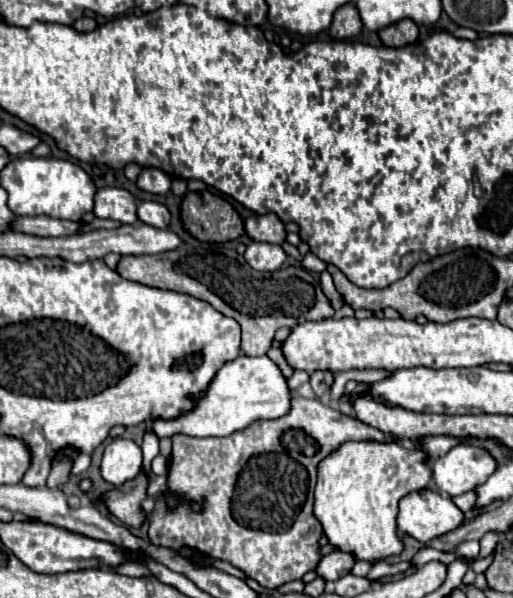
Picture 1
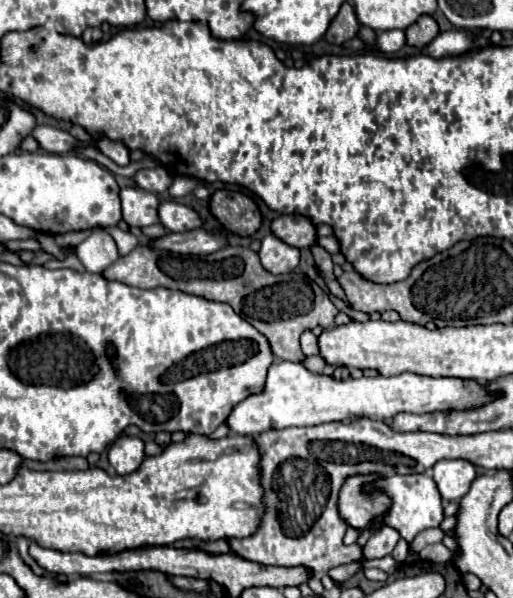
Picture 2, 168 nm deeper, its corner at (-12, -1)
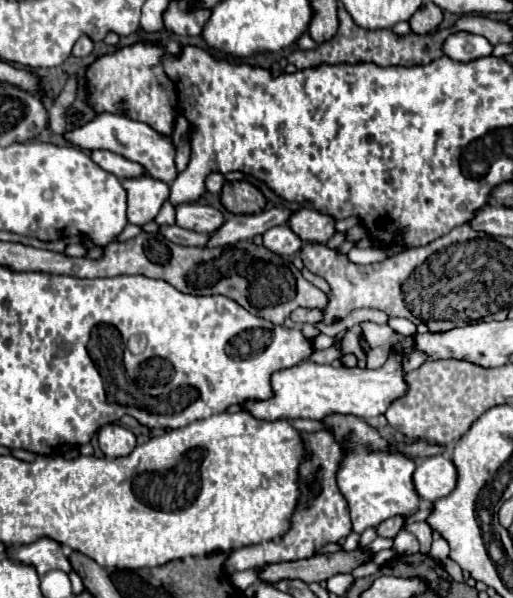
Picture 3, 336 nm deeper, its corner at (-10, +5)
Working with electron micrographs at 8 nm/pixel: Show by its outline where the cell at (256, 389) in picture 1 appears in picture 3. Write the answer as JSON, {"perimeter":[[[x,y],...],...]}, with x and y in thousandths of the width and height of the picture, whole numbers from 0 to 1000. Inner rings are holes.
{"perimeter":[[[760,592],[752,609],[737,619],[706,619],[706,615],[651,615],[639,609],[589,605],[573,615],[546,619],[530,629],[534,666],[522,669],[483,669],[476,686],[487,686],[507,702],[573,702],[573,699],[604,699],[624,702],[635,692],[690,692],[698,699],[733,699],[749,692],[764,669],[788,662],[791,639],[780,619],[776,592]]]}

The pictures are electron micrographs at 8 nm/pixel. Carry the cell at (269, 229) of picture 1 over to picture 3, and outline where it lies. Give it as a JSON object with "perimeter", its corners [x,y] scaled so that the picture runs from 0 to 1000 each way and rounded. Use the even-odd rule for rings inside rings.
{"perimeter":[[[585,348],[569,358],[561,378],[593,401],[593,405],[628,405],[635,408],[651,391],[655,368],[639,358],[628,358],[612,348]]]}

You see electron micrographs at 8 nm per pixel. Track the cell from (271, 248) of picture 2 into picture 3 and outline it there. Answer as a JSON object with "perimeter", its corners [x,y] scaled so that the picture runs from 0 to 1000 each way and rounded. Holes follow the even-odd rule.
{"perimeter":[[[550,375],[515,388],[515,411],[546,428],[565,428],[589,415],[589,401],[565,385],[561,375]]]}

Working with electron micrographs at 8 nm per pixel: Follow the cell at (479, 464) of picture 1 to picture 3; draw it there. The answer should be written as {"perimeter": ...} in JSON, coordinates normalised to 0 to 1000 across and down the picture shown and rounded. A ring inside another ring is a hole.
{"perimeter":[[[854,763],[827,766],[807,786],[807,819],[823,836],[854,836],[873,829],[889,813],[889,783],[881,769]]]}

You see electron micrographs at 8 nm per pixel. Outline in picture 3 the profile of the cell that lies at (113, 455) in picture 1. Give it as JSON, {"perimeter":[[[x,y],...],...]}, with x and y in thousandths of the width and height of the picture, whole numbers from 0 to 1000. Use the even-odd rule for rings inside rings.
{"perimeter":[[[203,709],[191,719],[191,746],[211,766],[250,763],[265,746],[265,729],[234,709]]]}

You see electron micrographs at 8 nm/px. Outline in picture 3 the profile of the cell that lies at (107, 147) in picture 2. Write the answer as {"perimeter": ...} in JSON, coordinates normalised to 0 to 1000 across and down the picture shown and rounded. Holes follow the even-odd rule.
{"perimeter":[[[191,191],[179,204],[168,204],[136,221],[129,221],[129,231],[164,247],[164,251],[187,251],[187,247],[199,247],[199,251],[214,251],[214,254],[226,254],[257,271],[269,271],[281,278],[281,284],[331,308],[347,284],[343,284],[343,274],[339,274],[339,261],[343,261],[343,244],[339,244],[339,234],[335,234],[335,224],[324,224],[316,227],[312,221],[304,221],[300,214],[292,214],[288,207],[281,204],[265,204],[265,201],[253,201],[246,194],[230,194],[230,191]]]}

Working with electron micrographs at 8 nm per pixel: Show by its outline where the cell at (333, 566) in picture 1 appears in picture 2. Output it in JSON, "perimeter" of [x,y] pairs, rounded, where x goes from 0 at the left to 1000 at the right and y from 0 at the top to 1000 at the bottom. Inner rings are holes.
{"perimeter":[[[749,880],[749,883],[733,886],[721,896],[721,903],[706,913],[706,933],[710,936],[749,933],[749,930],[756,930],[768,920],[768,913],[772,913],[776,903],[780,903],[776,886],[764,886],[760,880]]]}

